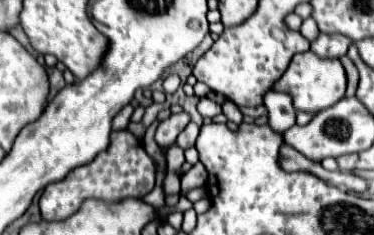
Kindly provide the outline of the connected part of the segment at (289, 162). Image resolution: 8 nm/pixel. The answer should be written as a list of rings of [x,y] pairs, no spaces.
[[[287,143],[281,145],[279,165],[281,165],[283,171],[311,171],[311,173],[317,175],[319,179],[323,179],[323,181],[327,181],[327,183],[335,183],[335,185],[339,185],[339,183],[341,183],[341,177],[343,177],[339,171],[331,173],[331,171],[325,171],[325,169],[321,167],[321,163],[307,161],[299,151],[295,151],[295,149],[293,149],[291,145],[287,145]]]

